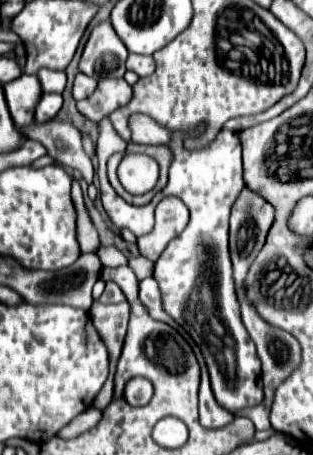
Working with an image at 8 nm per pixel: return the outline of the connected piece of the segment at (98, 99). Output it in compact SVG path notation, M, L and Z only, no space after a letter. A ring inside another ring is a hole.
M100 79L96 91L90 97L78 101L76 107L84 117L92 121L102 121L118 107L130 103L130 99L132 87L124 79Z

